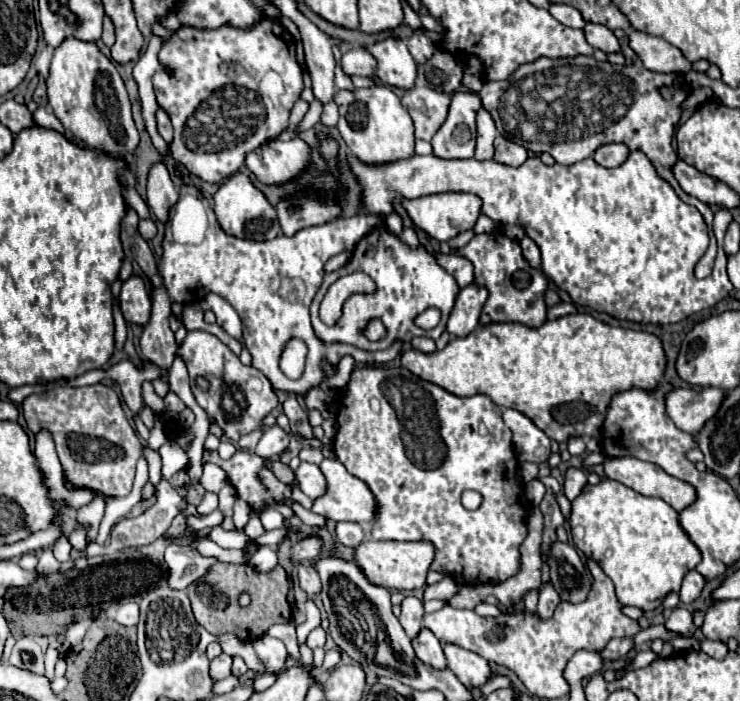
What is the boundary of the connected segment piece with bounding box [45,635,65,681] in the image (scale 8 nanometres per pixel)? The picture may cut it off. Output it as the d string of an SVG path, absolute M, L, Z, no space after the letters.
M57 635L57 637L49 643L49 647L47 647L47 653L45 653L45 667L47 667L47 671L45 671L45 675L47 675L49 681L53 681L53 667L55 667L55 663L57 663L57 659L59 659L57 649L59 649L59 645L61 645L63 641L65 641L65 635Z

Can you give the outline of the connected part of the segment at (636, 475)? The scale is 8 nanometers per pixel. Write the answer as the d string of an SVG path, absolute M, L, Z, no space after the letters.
M615 457L607 459L603 469L607 479L619 481L641 495L659 497L667 501L675 511L681 511L695 501L695 489L689 483L667 475L653 463L639 461L635 457Z

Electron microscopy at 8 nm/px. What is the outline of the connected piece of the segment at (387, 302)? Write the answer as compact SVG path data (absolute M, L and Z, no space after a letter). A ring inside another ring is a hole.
M379 225L357 243L357 247L353 251L353 257L345 267L325 275L325 281L323 281L321 289L317 291L313 303L311 303L311 321L313 321L313 329L315 329L317 337L321 341L325 341L325 343L341 341L341 343L351 343L351 345L355 345L359 349L377 351L377 349L389 347L395 339L401 339L401 341L411 341L413 337L437 339L445 331L445 323L449 319L449 313L451 313L451 307L455 305L457 295L459 295L457 281L443 267L437 265L435 257L425 247L419 247L419 249L413 251L407 245L403 245L395 235L391 235L383 225ZM357 271L363 271L363 273L371 275L371 279L377 283L377 293L375 295L357 295L355 297L355 315L353 317L347 319L347 303L345 303L343 317L339 319L339 323L333 325L333 327L325 325L319 319L319 303L323 301L327 289L339 277L345 277L345 275L351 275L351 273L357 273ZM427 307L437 307L441 311L441 321L431 331L419 329L413 323L413 317L417 313L425 311ZM371 317L379 317L383 321L385 329L387 329L387 335L383 339L379 339L377 343L373 343L373 341L369 341L367 337L361 335L361 329L365 327L365 323Z

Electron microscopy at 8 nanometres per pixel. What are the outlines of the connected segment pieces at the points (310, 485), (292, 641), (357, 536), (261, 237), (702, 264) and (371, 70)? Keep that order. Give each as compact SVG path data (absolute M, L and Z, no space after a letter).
M301 463L297 469L295 469L295 477L299 481L299 487L301 491L311 497L311 499L317 499L325 493L325 477L323 473L319 471L317 465L313 463Z
M283 623L283 625L273 625L267 635L277 637L285 643L288 653L295 659L299 659L299 647L297 647L297 637L295 637L295 627L291 623Z
M337 523L337 541L341 541L347 547L357 547L365 537L363 525L359 523Z
M235 173L221 183L219 191L213 197L213 211L223 231L241 239L265 241L275 239L281 233L275 207L267 201L267 197L253 185L253 181L245 173Z
M709 233L711 237L711 243L709 243L709 249L705 251L705 255L699 259L699 263L695 265L695 277L697 279L705 279L711 275L713 271L713 261L715 261L715 253L717 253L717 245L715 245L715 237L713 233Z
M351 49L341 57L343 73L345 75L363 75L373 77L375 75L375 59L367 53L367 49Z

